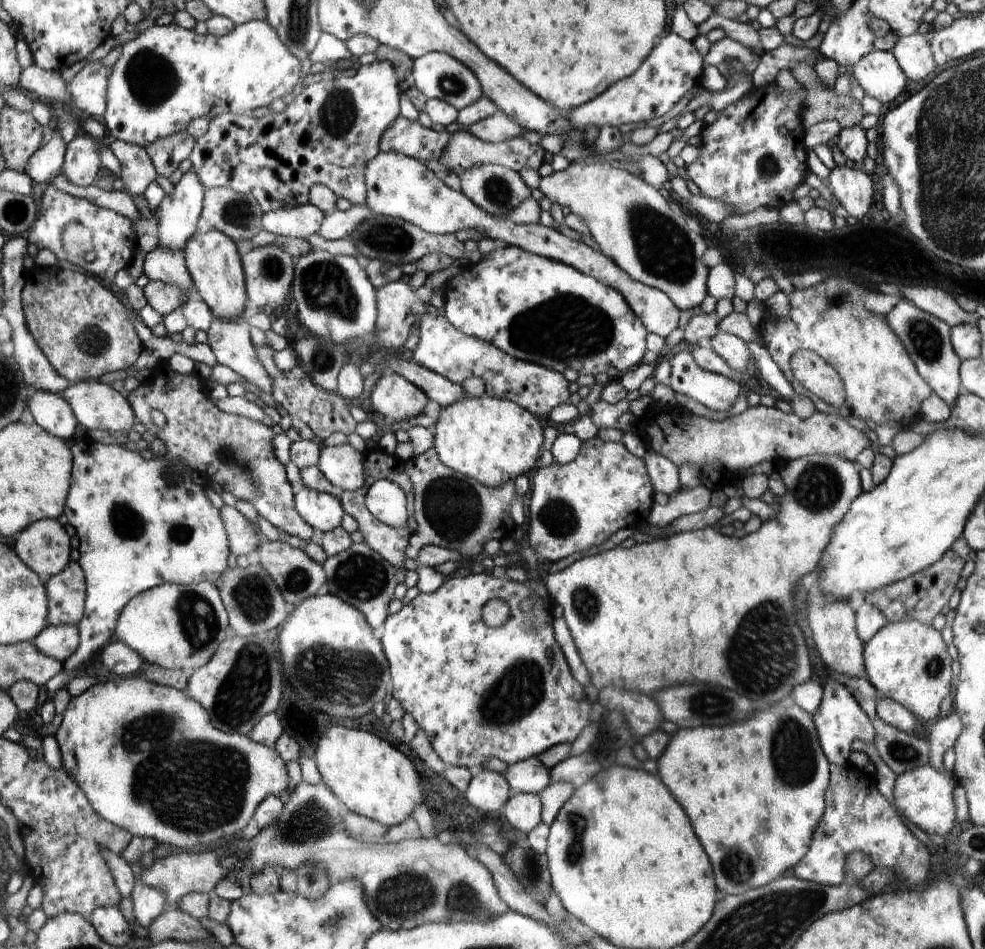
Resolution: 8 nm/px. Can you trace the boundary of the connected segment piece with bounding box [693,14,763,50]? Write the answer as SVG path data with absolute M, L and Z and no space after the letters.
M714 14L706 22L694 27L693 33L695 37L701 34L706 36L710 30L718 27L724 30L726 37L743 44L745 47L752 50L758 50L758 48L763 50L760 36L758 36L757 25L747 19L727 19L726 17Z

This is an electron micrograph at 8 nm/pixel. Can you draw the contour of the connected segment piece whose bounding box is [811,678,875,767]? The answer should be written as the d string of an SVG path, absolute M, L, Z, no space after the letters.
M828 678L828 682L823 687L821 703L811 717L820 746L831 765L845 767L849 764L848 757L852 752L852 742L854 740L873 742L875 739L875 728L871 718L868 718L862 707L855 701L845 680Z

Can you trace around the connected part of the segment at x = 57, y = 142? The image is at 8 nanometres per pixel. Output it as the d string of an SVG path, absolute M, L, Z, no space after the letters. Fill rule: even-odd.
M56 135L50 142L41 146L34 154L30 155L25 166L25 173L34 182L50 183L61 171L65 157L66 143L62 137Z

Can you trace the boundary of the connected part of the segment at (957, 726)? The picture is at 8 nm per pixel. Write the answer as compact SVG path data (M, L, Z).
M952 710L944 718L936 718L934 722L926 725L924 733L931 744L931 766L939 772L945 772L943 757L948 748L952 748L963 730L960 715Z

